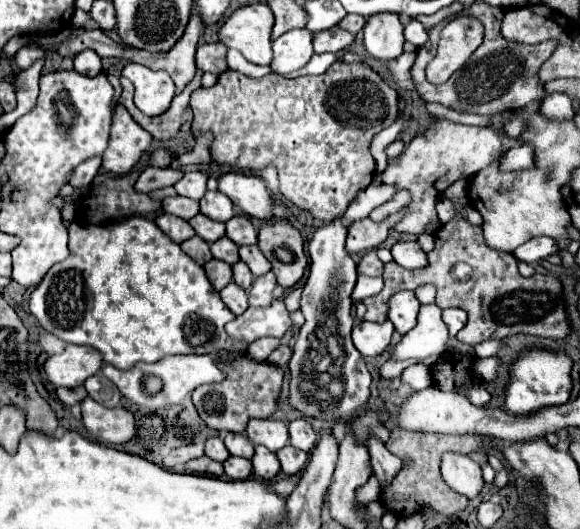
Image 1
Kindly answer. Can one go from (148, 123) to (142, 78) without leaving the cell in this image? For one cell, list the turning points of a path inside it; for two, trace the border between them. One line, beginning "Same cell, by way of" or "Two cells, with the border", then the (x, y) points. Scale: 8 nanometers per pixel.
Two cells, with the border (122, 76), (133, 83), (135, 89), (134, 103), (144, 115), (162, 115), (162, 113), (165, 113), (170, 108), (175, 95)

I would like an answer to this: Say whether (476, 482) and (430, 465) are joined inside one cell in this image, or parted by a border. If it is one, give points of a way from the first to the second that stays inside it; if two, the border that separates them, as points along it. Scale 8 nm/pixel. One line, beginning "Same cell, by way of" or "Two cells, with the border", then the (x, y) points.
Two cells, with the border (469, 500), (466, 496), (454, 491), (443, 480), (441, 458), (445, 452), (450, 452), (451, 450), (471, 456)

